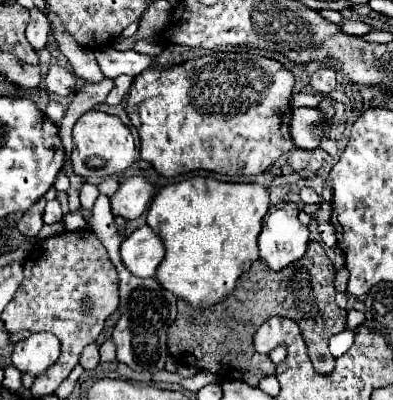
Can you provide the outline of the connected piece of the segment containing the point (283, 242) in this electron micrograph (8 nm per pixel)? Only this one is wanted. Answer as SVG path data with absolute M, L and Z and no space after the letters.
M285 203L285 205L273 205L267 215L263 217L263 229L259 233L259 249L261 249L261 259L275 271L287 267L289 263L297 261L299 257L305 255L307 245L309 245L309 229L301 225L297 219L299 209L295 203Z

